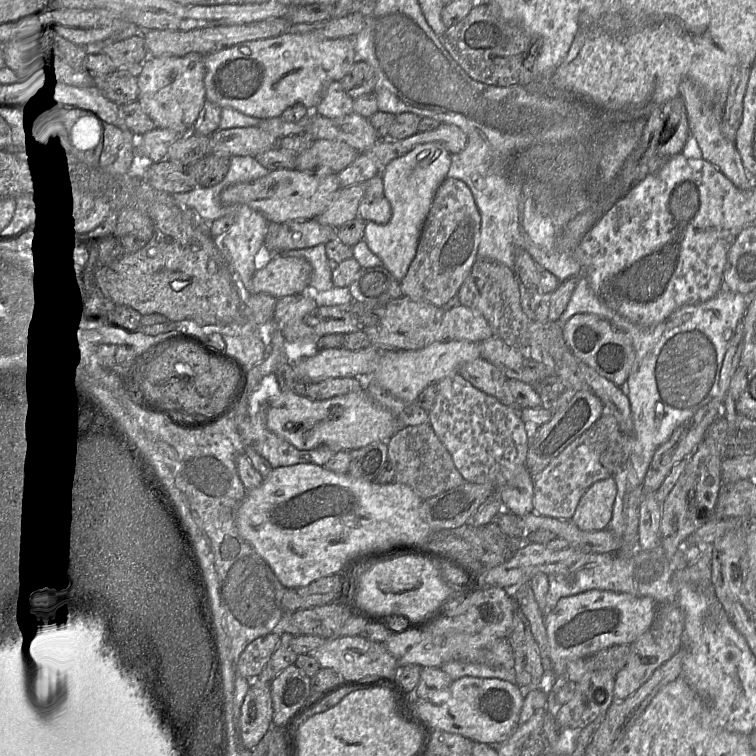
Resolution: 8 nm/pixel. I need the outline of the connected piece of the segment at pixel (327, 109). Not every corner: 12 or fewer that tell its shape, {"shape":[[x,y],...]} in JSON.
{"shape":[[330,82],[312,114],[337,119],[353,113],[354,99]]}

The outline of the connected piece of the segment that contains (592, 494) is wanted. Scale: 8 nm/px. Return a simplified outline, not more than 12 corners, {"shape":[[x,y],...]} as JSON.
{"shape":[[612,475],[581,497],[571,521],[607,529],[616,495]]}

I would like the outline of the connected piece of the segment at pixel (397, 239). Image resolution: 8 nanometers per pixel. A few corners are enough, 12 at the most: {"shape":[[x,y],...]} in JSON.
{"shape":[[428,142],[381,171],[392,216],[363,241],[399,282],[451,154]]}

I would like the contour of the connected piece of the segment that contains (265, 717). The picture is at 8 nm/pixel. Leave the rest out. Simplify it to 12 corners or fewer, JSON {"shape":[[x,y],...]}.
{"shape":[[250,681],[241,706],[244,745],[272,727],[271,682]]}

